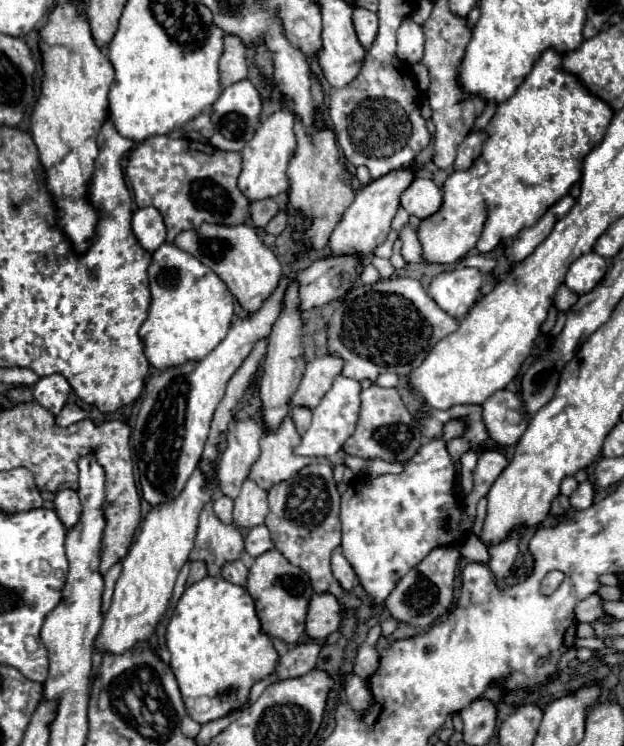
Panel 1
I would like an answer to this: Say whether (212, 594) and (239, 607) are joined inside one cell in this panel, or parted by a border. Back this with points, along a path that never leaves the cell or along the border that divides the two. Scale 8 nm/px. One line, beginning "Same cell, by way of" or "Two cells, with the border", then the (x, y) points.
Same cell, by way of (222, 604)

